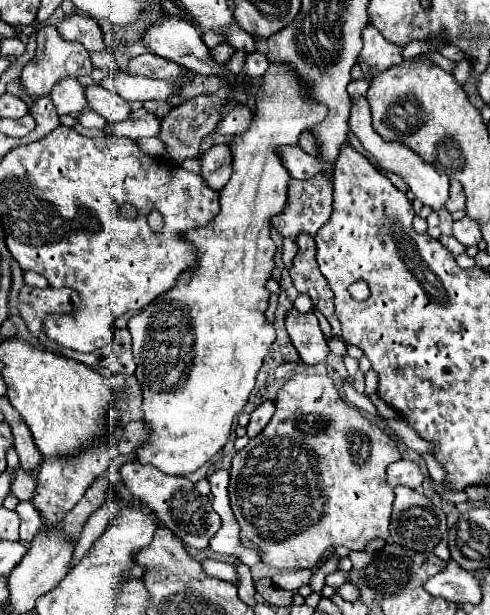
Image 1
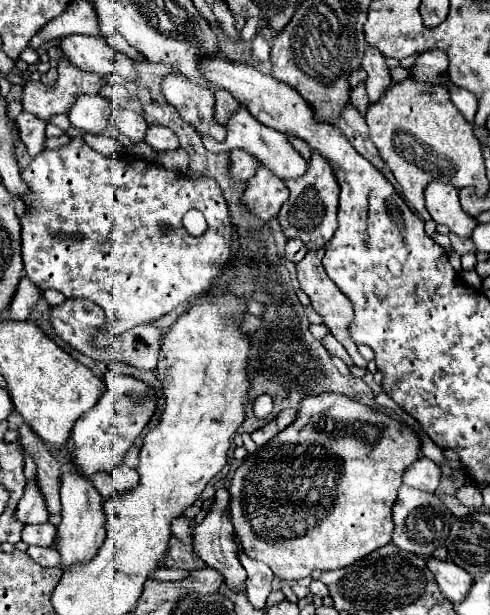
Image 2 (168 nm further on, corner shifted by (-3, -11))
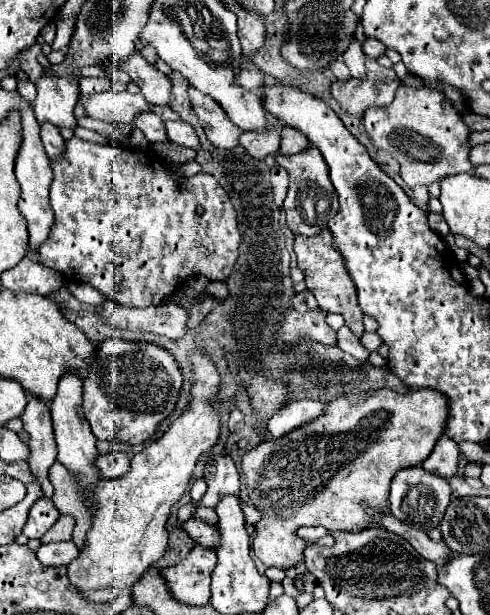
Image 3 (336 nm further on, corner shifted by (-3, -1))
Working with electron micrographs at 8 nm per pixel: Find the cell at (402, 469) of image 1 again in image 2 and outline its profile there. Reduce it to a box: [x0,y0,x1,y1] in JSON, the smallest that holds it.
[404,458,442,492]

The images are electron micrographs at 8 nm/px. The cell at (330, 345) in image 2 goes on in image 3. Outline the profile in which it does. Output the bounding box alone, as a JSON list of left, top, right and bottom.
[336,326,368,360]

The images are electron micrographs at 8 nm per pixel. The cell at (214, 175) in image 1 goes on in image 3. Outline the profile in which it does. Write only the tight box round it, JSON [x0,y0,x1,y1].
[240,114,282,160]

